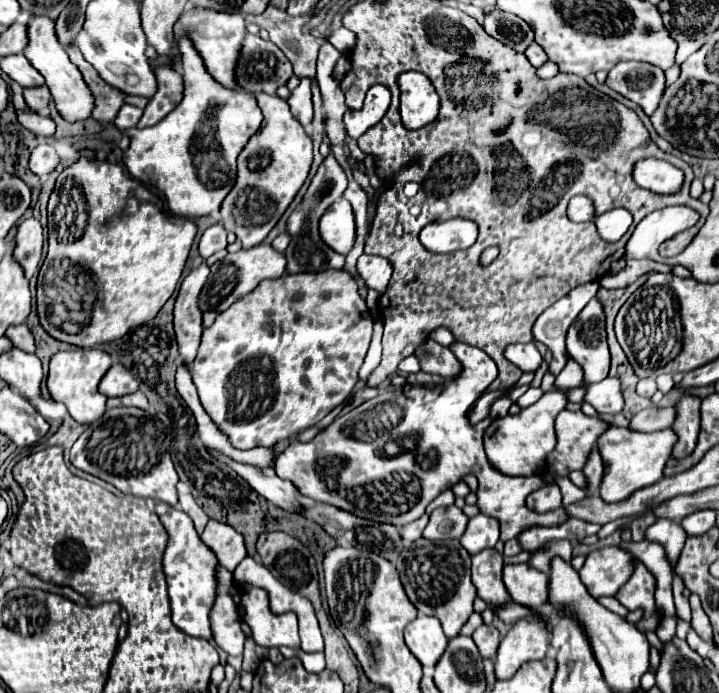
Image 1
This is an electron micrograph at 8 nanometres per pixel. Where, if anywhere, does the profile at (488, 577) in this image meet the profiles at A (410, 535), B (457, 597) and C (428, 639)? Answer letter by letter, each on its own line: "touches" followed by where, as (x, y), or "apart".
A: apart
B: touches (471, 577)
C: apart

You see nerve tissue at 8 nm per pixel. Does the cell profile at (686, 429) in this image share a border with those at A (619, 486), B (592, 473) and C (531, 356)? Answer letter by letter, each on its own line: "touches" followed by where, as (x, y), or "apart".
A: touches (675, 441)
B: apart
C: apart

